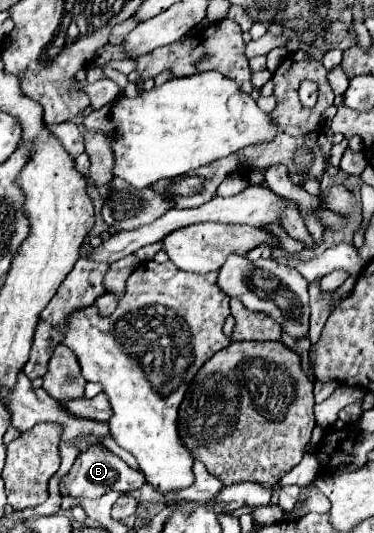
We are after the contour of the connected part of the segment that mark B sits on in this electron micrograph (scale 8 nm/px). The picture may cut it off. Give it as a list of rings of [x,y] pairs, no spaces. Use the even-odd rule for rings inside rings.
[[[93,447],[77,457],[73,463],[71,471],[61,479],[61,495],[71,495],[79,499],[97,499],[109,491],[119,491],[119,493],[129,493],[139,489],[145,483],[145,477],[141,471],[131,469],[123,459],[113,455],[111,451],[103,451],[103,447]]]

